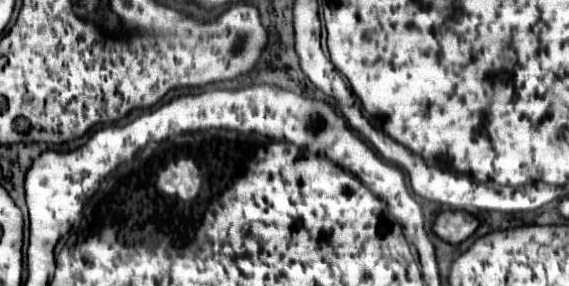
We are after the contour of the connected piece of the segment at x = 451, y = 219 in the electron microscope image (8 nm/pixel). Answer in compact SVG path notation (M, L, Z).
M444 211L436 217L432 229L446 243L458 245L466 241L478 229L478 225L480 221L466 211Z

